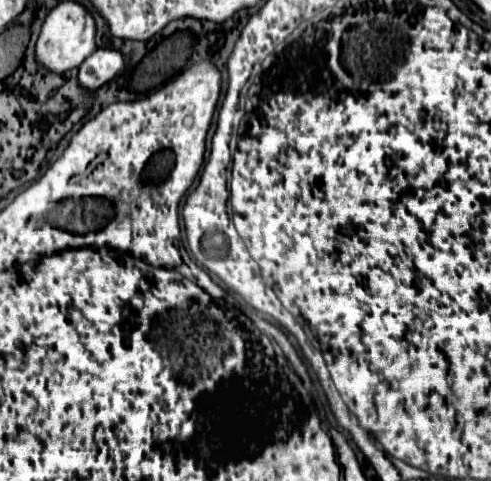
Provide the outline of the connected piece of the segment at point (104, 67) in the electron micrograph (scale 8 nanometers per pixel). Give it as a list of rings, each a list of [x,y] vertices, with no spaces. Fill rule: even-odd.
[[[102,47],[96,49],[82,65],[78,73],[80,85],[86,89],[100,89],[104,83],[108,83],[116,73],[124,67],[124,55],[118,49]]]

